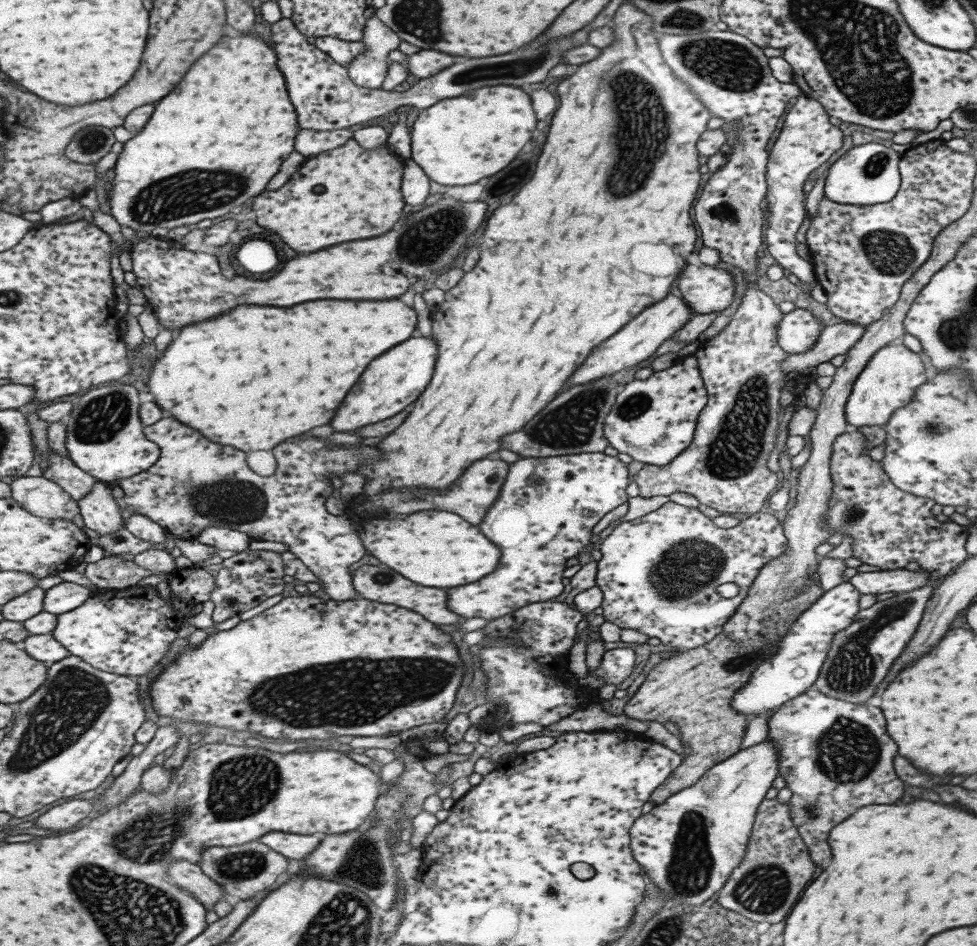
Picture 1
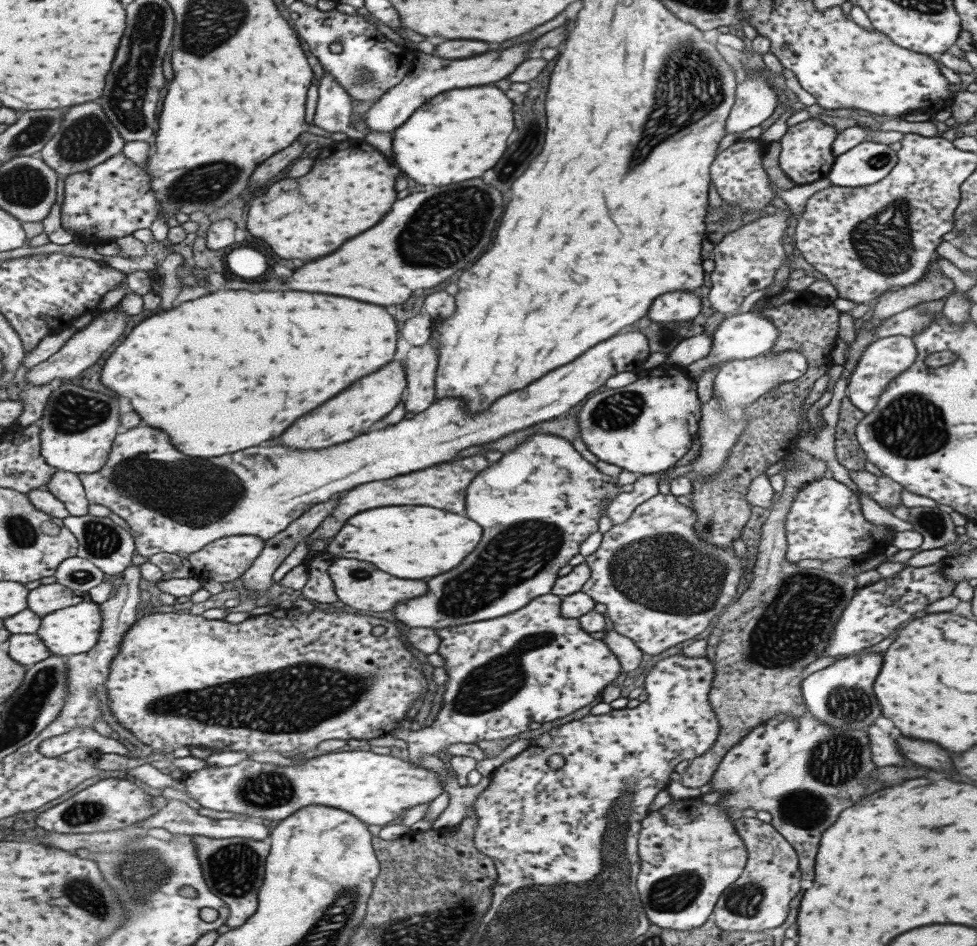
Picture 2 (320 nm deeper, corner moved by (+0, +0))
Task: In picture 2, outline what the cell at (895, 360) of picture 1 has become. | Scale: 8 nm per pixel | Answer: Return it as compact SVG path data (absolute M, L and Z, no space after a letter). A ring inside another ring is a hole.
M895 335L875 339L863 350L859 360L855 363L853 372L848 376L846 397L857 410L869 414L885 385L888 385L892 378L905 371L915 358L917 358L917 350L909 337Z

